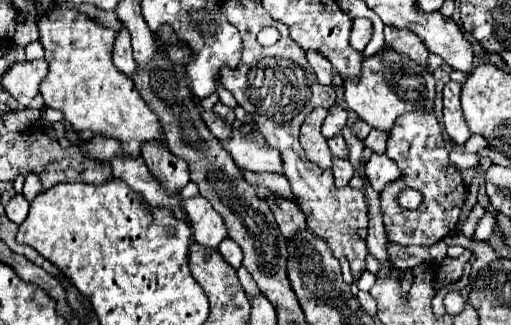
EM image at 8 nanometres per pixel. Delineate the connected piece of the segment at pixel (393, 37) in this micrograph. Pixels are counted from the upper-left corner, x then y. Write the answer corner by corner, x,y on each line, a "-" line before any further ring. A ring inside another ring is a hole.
384,26
384,36
386,36
386,44
388,46
398,50
400,54
406,54
406,56
414,58
422,66
428,66
430,52
426,50
426,44
414,32
398,30
398,28
392,28
392,26

